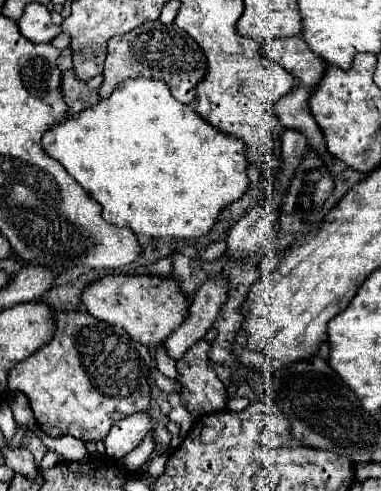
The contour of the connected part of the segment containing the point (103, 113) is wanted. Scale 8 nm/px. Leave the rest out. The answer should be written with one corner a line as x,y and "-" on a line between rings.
158,79
122,81
108,99
48,129
42,137
42,149
102,205
102,217
108,223
128,227
136,235
174,239
200,237
210,231
218,213
228,203
240,199
248,187
244,143
208,125
190,105
176,101
168,85

